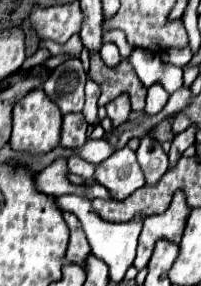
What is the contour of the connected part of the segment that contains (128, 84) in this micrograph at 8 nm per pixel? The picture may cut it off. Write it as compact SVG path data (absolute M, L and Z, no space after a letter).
M99 52L91 54L91 66L89 66L89 76L101 84L101 98L99 98L99 106L105 106L109 100L117 98L121 92L129 92L131 94L131 108L135 112L143 112L145 107L145 99L147 89L141 80L137 78L135 70L127 64L127 60L123 60L119 66L109 68L101 62Z

